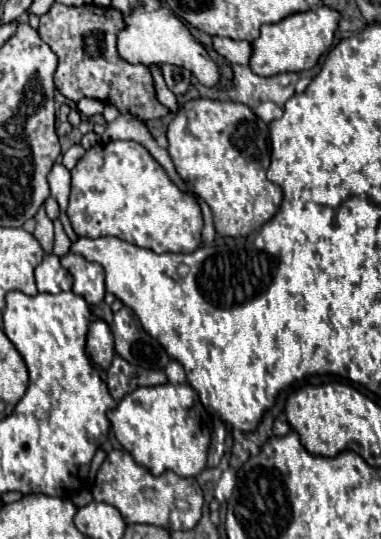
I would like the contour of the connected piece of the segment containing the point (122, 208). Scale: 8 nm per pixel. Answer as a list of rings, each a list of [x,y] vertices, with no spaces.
[[[133,140],[99,142],[77,162],[71,178],[67,218],[75,234],[83,238],[115,236],[157,254],[193,252],[201,244],[199,204],[169,180],[163,166],[143,144]]]

